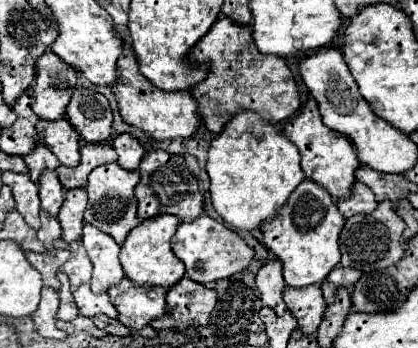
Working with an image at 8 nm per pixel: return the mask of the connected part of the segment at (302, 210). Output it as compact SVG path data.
M303 179L301 185L291 193L289 201L277 211L277 215L269 221L265 221L259 231L263 233L263 243L267 249L271 249L277 259L283 263L283 279L291 287L307 287L307 285L321 285L321 281L329 275L331 269L339 265L339 233L345 225L343 215L339 213L333 197L315 181Z

